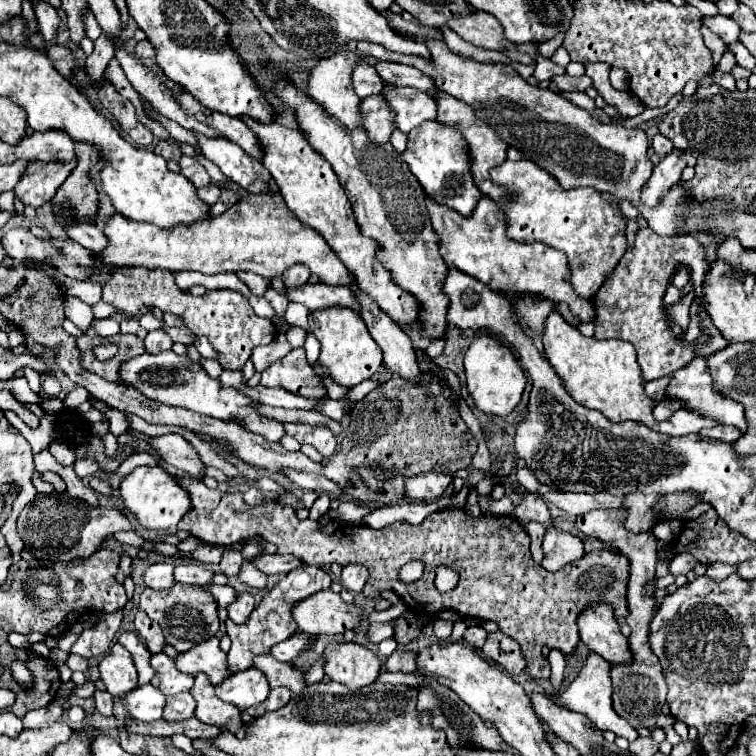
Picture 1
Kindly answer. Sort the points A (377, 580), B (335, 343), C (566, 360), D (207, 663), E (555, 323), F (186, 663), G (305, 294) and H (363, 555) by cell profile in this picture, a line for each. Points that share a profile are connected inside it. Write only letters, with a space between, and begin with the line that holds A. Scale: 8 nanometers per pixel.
A H
B
C E
D F
G

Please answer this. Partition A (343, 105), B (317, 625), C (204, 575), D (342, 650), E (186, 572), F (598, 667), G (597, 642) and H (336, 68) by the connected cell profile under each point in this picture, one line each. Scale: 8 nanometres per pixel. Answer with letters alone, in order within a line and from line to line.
A H
B
C E
D
F
G

